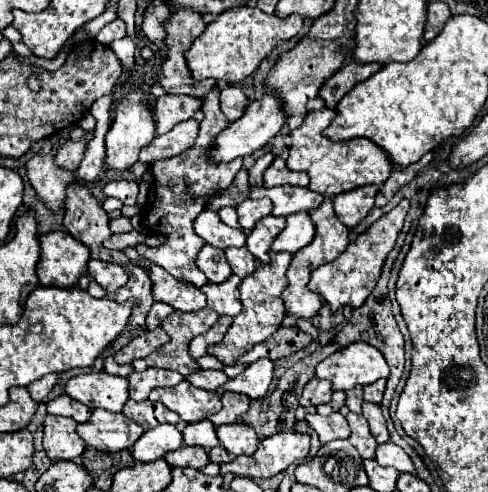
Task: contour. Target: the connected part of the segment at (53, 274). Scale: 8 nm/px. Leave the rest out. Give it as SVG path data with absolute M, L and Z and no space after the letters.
M49 232L39 238L41 258L37 262L37 278L41 286L75 286L79 276L87 274L89 248L75 240L69 232Z

